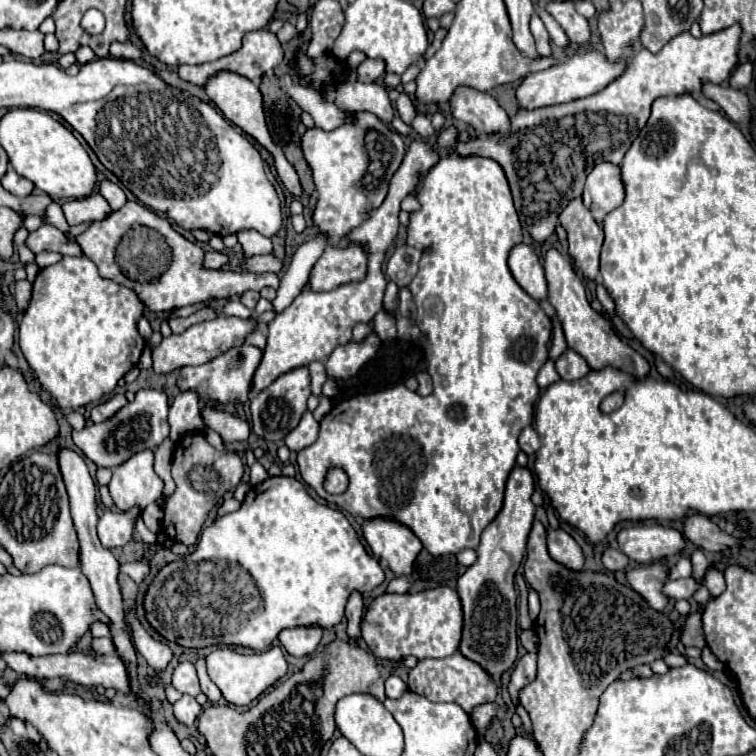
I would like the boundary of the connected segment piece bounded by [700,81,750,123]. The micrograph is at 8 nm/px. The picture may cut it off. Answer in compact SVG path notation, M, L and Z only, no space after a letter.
M702 81L700 93L704 97L716 101L734 123L748 123L750 103L748 103L748 97L742 91L732 89L728 85L714 85L710 81Z

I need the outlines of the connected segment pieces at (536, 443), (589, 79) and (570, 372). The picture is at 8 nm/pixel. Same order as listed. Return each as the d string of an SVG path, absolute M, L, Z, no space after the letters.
M526 427L520 435L520 449L526 453L526 455L534 455L538 449L540 449L542 441L538 437L538 433L534 431L534 427Z
M588 49L580 55L572 55L564 59L562 63L556 63L544 71L530 73L524 77L522 85L518 87L518 105L524 109L538 109L538 107L548 107L548 105L560 105L568 103L580 97L588 97L592 93L598 93L604 89L604 85L612 83L620 73L624 73L628 61L608 61L608 57L596 49Z
M568 349L558 361L556 361L556 371L564 381L576 381L588 375L590 367L584 361L584 357L580 357L576 351Z

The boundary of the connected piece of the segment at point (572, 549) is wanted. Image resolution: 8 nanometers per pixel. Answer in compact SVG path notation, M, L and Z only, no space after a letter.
M548 529L548 551L552 559L566 565L568 569L580 571L584 565L584 555L580 545L564 529Z

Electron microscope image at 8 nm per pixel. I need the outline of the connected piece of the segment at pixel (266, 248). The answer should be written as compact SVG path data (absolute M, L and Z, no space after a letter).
M246 229L238 233L238 241L244 247L244 255L252 257L252 255L260 255L260 253L272 253L272 241L264 235L260 235L254 229Z

